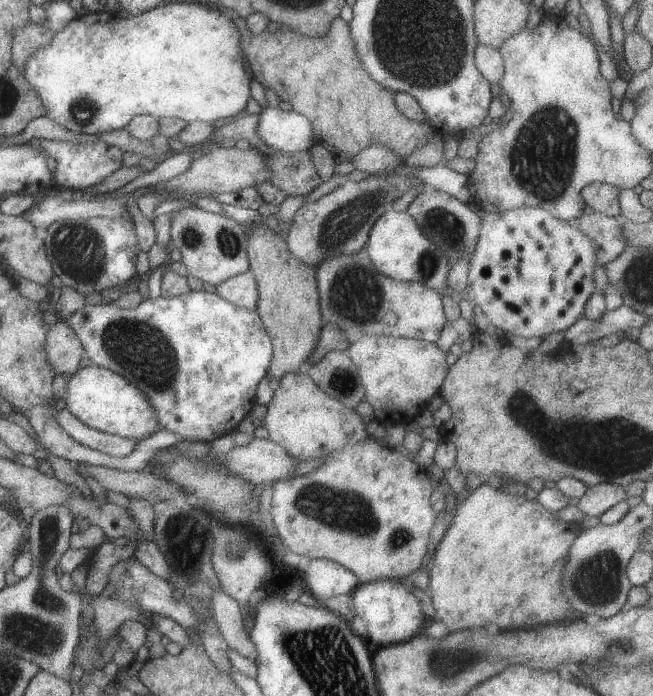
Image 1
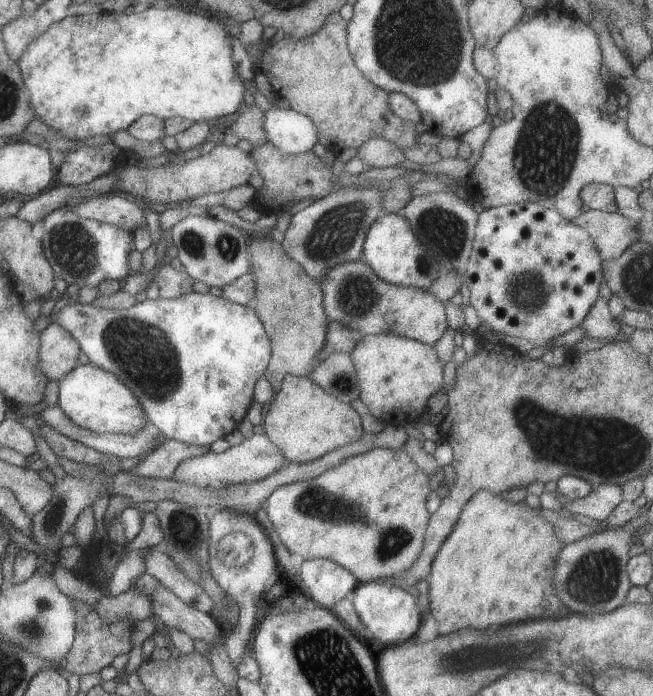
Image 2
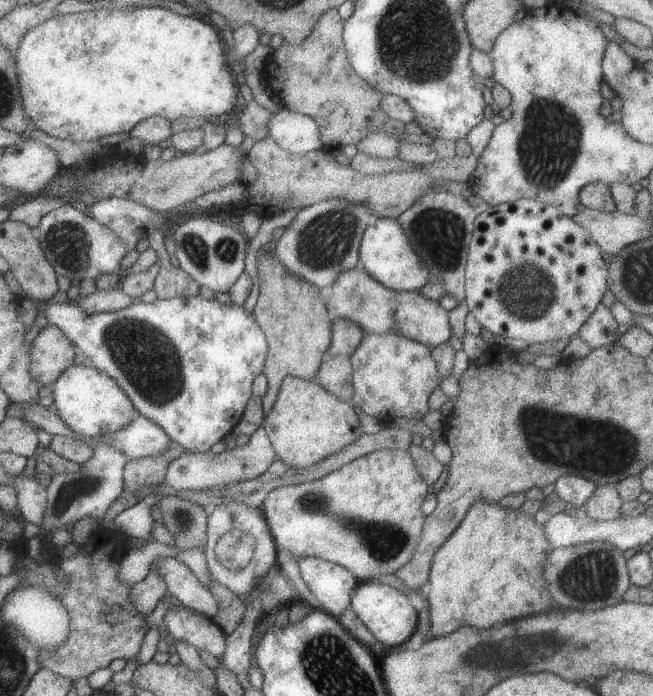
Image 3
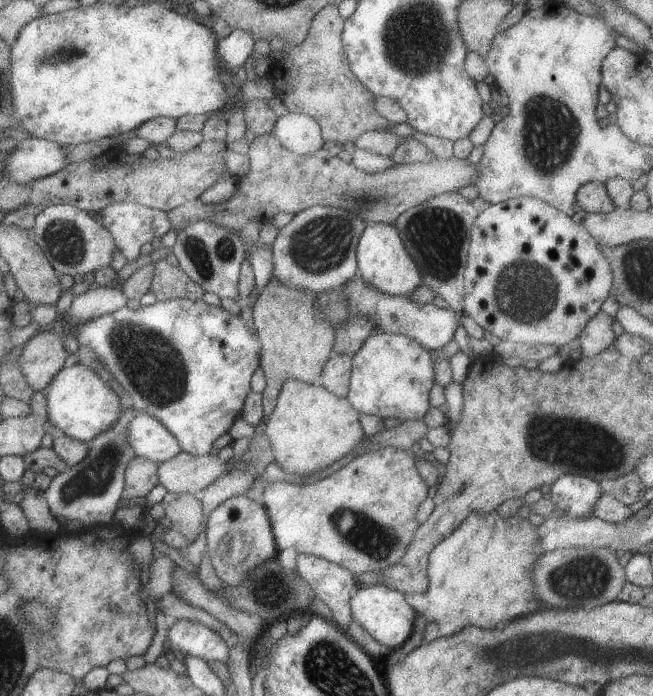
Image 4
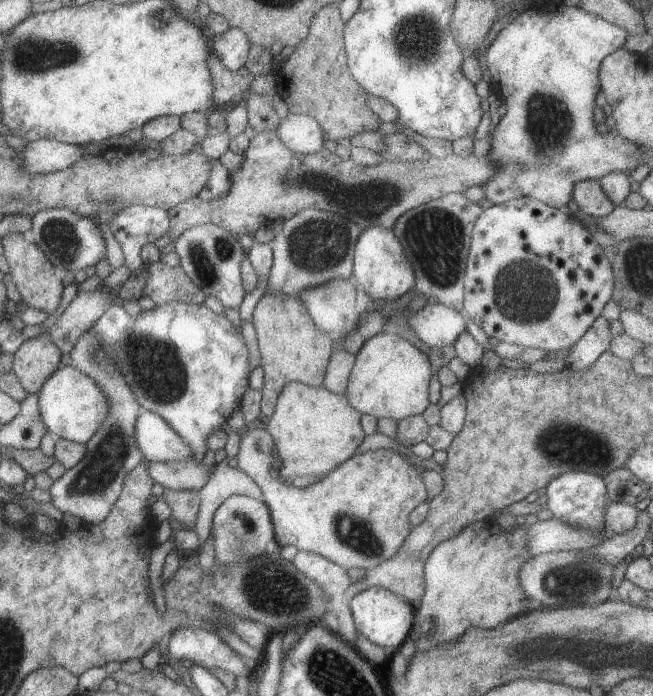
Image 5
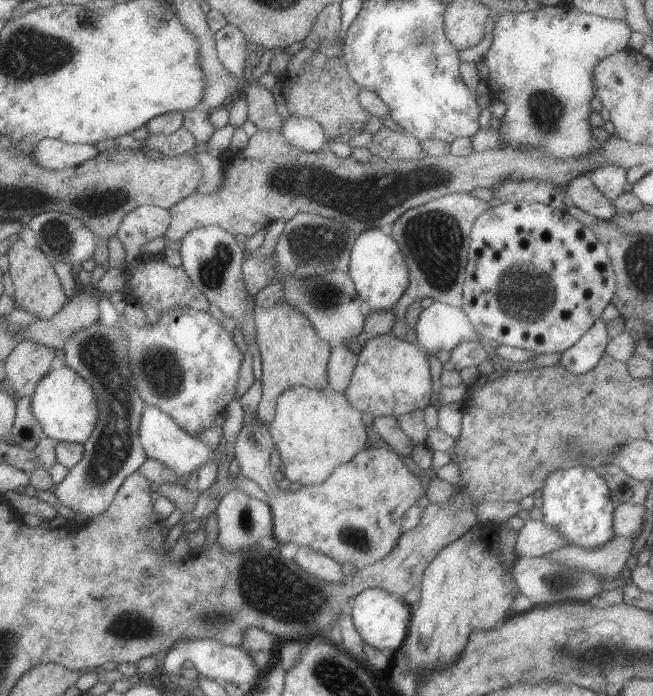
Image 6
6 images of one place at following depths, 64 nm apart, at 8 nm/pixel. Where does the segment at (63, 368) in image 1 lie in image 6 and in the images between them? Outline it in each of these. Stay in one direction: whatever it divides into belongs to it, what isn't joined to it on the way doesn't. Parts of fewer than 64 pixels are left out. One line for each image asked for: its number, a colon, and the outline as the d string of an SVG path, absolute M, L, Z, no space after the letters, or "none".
2: M51 322L41 332L39 362L49 382L53 380L61 382L73 368L77 368L75 364L77 364L79 352L81 350L79 350L77 340L71 338L71 334L63 326Z
3: M47 324L39 336L31 336L31 376L41 386L53 386L57 378L73 366L77 346L57 326Z
4: M43 330L37 332L31 340L25 342L21 352L21 370L27 384L39 392L45 390L59 370L63 370L65 358L71 356L63 346L61 330Z
5: M51 336L29 338L13 354L11 372L17 374L27 394L37 394L47 378L55 372L61 354L63 352L53 344Z
6: M19 340L17 348L3 360L5 380L9 380L21 398L31 398L37 384L51 370L55 350L33 340Z

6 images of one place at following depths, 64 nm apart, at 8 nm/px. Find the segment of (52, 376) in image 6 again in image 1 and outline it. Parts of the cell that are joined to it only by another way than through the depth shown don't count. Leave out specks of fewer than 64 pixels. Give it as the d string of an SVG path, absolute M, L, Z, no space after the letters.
M91 364L89 368L77 370L67 378L69 378L67 396L65 396L67 410L77 420L81 420L81 424L87 424L99 432L121 436L133 442L147 440L159 430L159 420L149 398L135 384L125 380L121 374Z

